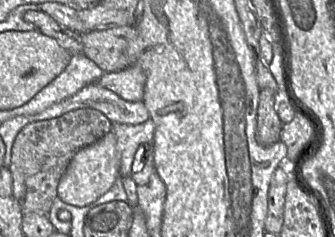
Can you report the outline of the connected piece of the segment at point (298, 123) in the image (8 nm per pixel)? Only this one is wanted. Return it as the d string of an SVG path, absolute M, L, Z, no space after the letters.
M299 111L290 122L283 124L280 141L287 147L286 158L291 161L289 166L293 166L301 158L317 137L317 125L303 111Z

